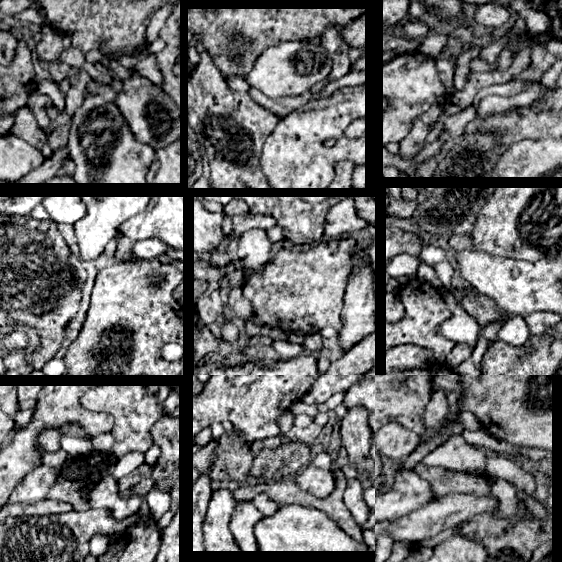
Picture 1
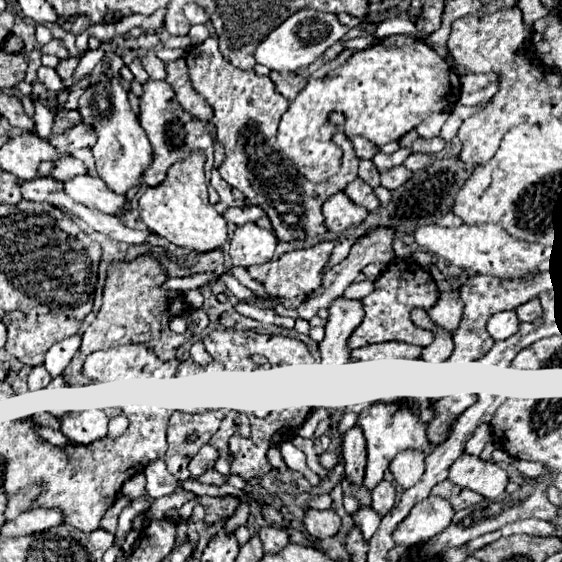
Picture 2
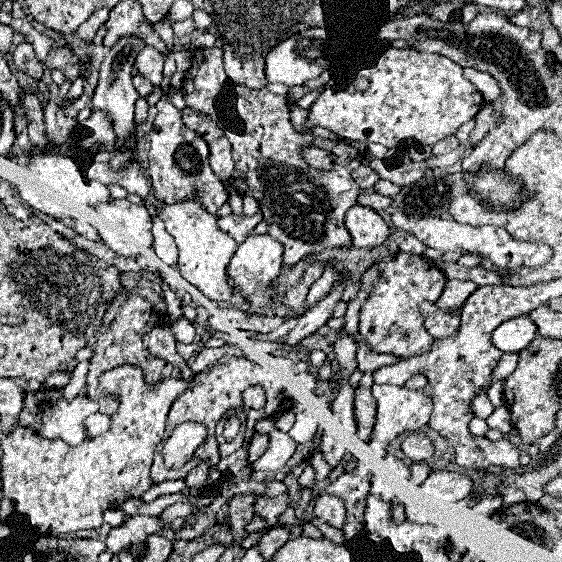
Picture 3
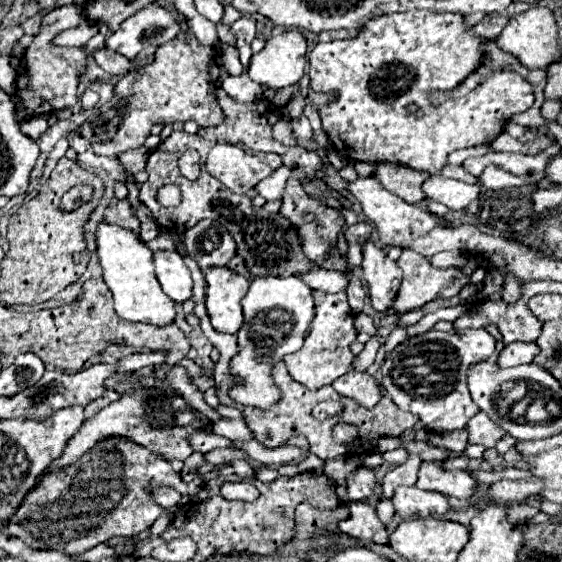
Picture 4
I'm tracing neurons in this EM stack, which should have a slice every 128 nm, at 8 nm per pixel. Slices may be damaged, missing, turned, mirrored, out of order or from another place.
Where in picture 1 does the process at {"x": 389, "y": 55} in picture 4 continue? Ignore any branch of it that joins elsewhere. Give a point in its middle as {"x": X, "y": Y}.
{"x": 296, "y": 163}

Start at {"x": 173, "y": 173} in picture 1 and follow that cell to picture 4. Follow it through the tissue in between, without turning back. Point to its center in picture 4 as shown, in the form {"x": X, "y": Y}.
{"x": 226, "y": 288}

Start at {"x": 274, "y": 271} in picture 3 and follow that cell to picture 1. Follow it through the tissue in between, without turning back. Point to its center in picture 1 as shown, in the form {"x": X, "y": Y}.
{"x": 254, "y": 247}

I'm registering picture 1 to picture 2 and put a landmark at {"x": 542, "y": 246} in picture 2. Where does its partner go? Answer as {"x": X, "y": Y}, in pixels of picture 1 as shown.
{"x": 554, "y": 260}

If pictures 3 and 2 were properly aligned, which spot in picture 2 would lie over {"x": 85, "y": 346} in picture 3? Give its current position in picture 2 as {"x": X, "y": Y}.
{"x": 89, "y": 329}

